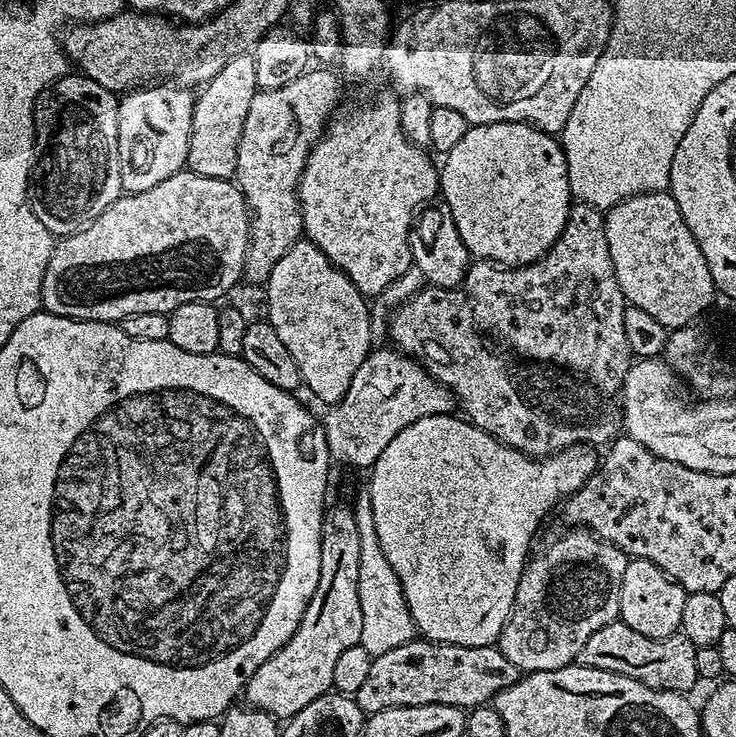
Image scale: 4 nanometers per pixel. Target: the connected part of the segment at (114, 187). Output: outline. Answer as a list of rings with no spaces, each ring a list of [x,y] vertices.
[[[69,74],[55,80],[36,99],[37,158],[32,166],[30,199],[38,222],[42,222],[53,237],[80,232],[121,196],[119,105],[117,93],[98,86],[98,82],[83,74]]]

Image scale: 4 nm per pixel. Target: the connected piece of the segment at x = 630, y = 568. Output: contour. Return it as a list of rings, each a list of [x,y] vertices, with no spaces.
[[[629,559],[626,574],[622,574],[620,591],[620,615],[630,630],[646,634],[646,638],[666,638],[680,632],[682,606],[686,606],[686,593],[682,585],[674,582],[654,562]]]

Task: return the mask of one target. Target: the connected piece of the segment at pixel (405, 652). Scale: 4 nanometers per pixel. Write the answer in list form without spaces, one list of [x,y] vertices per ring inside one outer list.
[[[413,638],[395,650],[372,657],[370,675],[354,693],[365,714],[405,708],[406,706],[454,706],[471,710],[479,704],[495,701],[506,686],[514,686],[522,673],[496,646],[454,646],[435,644],[432,640]]]

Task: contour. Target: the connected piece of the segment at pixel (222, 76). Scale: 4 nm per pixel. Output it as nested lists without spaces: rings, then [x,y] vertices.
[[[251,55],[236,56],[210,82],[199,89],[192,107],[192,129],[188,147],[187,171],[202,174],[206,178],[232,180],[238,162],[238,138],[242,138],[242,126],[250,102],[258,91],[254,78],[254,62]]]

